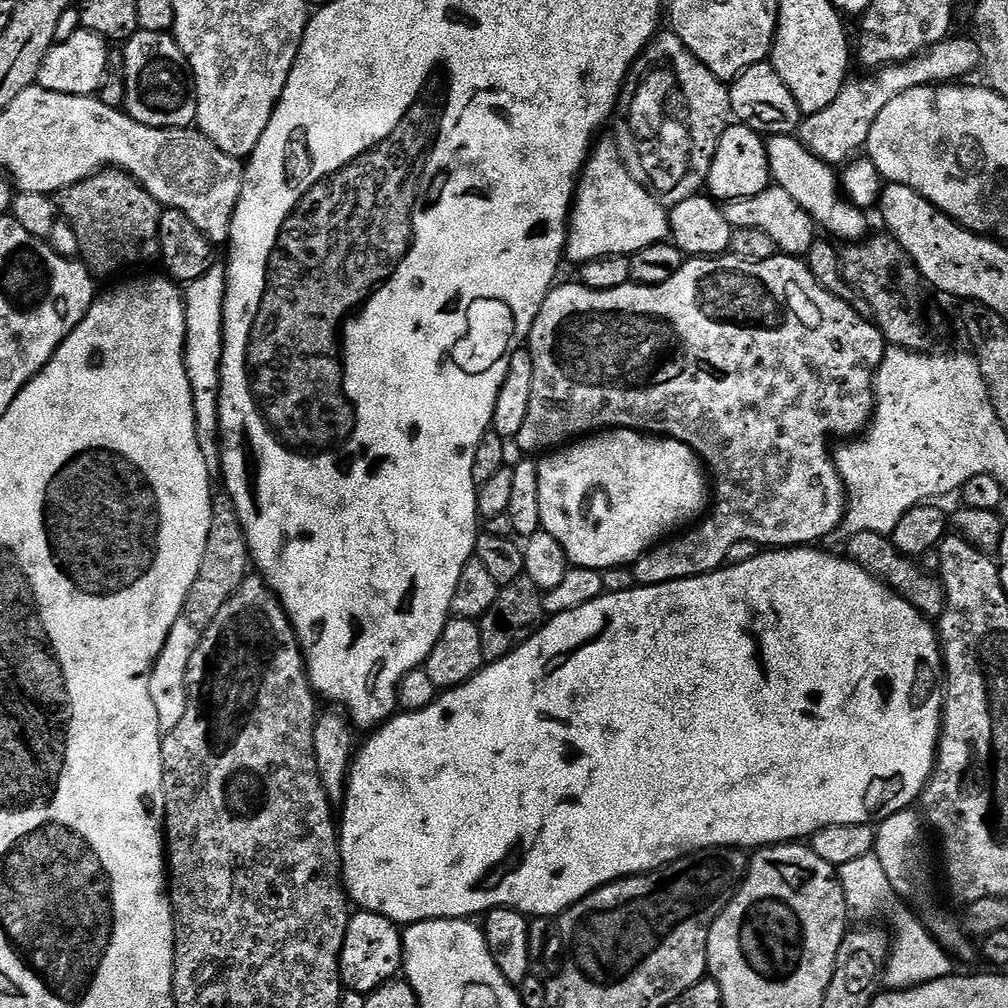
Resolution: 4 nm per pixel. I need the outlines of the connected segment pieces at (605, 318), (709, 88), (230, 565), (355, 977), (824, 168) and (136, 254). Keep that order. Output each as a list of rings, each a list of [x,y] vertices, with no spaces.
[[[725,254],[723,256],[702,256],[699,258],[685,259],[682,270],[678,270],[678,274],[674,274],[674,278],[670,278],[667,282],[661,284],[638,284],[629,282],[618,286],[614,290],[590,290],[585,284],[573,282],[573,284],[561,283],[559,286],[553,287],[547,298],[542,302],[540,313],[536,316],[536,321],[532,327],[532,332],[526,341],[526,351],[532,356],[534,362],[534,390],[530,390],[530,410],[526,410],[526,423],[522,425],[522,430],[518,430],[518,434],[514,438],[514,444],[521,448],[521,453],[536,454],[532,452],[543,453],[545,450],[555,450],[561,446],[567,445],[569,442],[575,441],[577,438],[587,437],[589,434],[599,433],[601,430],[611,430],[613,428],[634,428],[637,432],[651,434],[654,436],[662,436],[670,440],[677,440],[686,446],[690,446],[695,450],[697,456],[706,465],[707,471],[710,473],[710,484],[714,489],[714,503],[711,505],[710,511],[707,513],[708,521],[705,522],[704,528],[694,530],[677,541],[671,540],[662,542],[643,554],[639,560],[633,563],[633,576],[637,585],[644,587],[646,585],[664,585],[666,582],[685,580],[688,577],[701,576],[704,573],[714,572],[725,565],[728,560],[728,554],[735,544],[751,544],[753,546],[763,546],[768,550],[777,548],[803,548],[805,546],[816,546],[824,540],[832,531],[839,529],[844,522],[844,514],[848,507],[848,497],[844,490],[844,480],[838,474],[836,469],[836,461],[833,453],[828,452],[828,439],[831,436],[844,436],[840,438],[856,438],[867,429],[872,423],[872,411],[876,409],[876,394],[874,391],[874,381],[876,371],[880,369],[880,363],[886,358],[886,341],[884,335],[880,333],[880,329],[876,327],[872,320],[867,320],[859,316],[850,305],[842,298],[838,298],[834,294],[830,294],[818,282],[818,278],[814,278],[814,274],[808,268],[807,263],[799,256],[786,256],[777,254],[771,256],[766,262],[752,263],[751,260],[739,260],[737,256]]]
[[[671,30],[661,31],[656,39],[648,45],[648,48],[649,50],[656,50],[656,54],[660,50],[666,50],[664,56],[672,56],[674,64],[678,66],[678,76],[682,80],[682,86],[684,86],[684,90],[690,98],[690,104],[692,104],[692,122],[694,122],[692,132],[694,132],[694,140],[696,140],[694,142],[694,160],[692,160],[694,162],[694,174],[690,174],[690,178],[682,178],[680,188],[674,184],[666,194],[656,196],[656,199],[664,205],[665,209],[671,210],[678,202],[697,195],[708,183],[710,166],[714,162],[718,142],[724,131],[728,129],[730,117],[732,116],[732,107],[728,97],[729,85],[714,74],[710,74],[710,70],[706,70],[706,66],[702,62],[698,62],[695,54]]]
[[[227,494],[213,495],[212,521],[210,534],[206,538],[206,554],[202,554],[202,566],[198,570],[198,578],[194,578],[194,586],[190,586],[190,594],[184,603],[183,619],[201,630],[207,628],[210,622],[214,622],[214,618],[218,618],[218,610],[222,610],[222,606],[230,602],[230,598],[242,586],[248,575],[250,575],[250,553],[234,502]]]
[[[356,910],[348,917],[346,942],[340,955],[340,978],[351,991],[371,994],[391,981],[403,967],[404,941],[401,925],[377,912]]]
[[[795,135],[767,137],[768,165],[775,187],[786,190],[802,210],[811,214],[829,237],[843,242],[859,242],[869,235],[865,209],[857,208],[842,195],[842,184],[833,165],[815,156]]]
[[[119,168],[95,172],[58,196],[58,212],[78,234],[80,256],[93,277],[148,264],[160,255],[162,205],[135,178]]]

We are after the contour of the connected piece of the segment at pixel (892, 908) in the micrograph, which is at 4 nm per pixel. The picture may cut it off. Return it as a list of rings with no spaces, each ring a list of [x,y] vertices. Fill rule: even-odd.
[[[873,854],[866,858],[854,858],[854,862],[846,862],[846,866],[838,869],[842,894],[846,898],[846,906],[853,917],[860,922],[876,922],[879,916],[885,916],[892,923],[890,927],[890,947],[888,965],[884,970],[883,985],[889,991],[900,991],[903,988],[916,988],[928,984],[932,980],[941,980],[953,975],[953,957],[947,948],[932,935],[929,925],[915,920],[908,912],[896,912],[898,897],[890,886],[890,878],[886,878],[882,870],[882,862]]]

